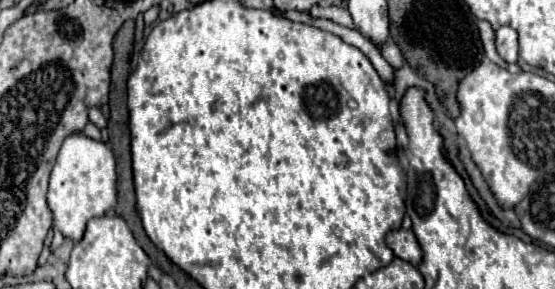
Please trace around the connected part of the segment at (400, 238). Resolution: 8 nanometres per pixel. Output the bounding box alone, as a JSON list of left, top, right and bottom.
[386,230,422,266]

